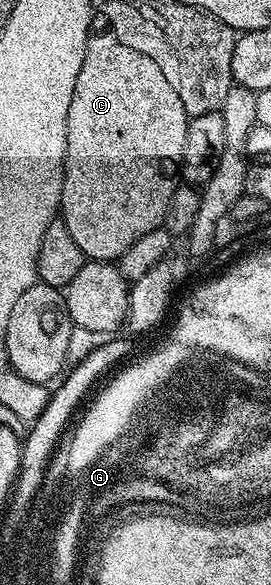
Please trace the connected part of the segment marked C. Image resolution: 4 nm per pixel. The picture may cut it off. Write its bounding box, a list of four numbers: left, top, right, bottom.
[60,30,191,261]

